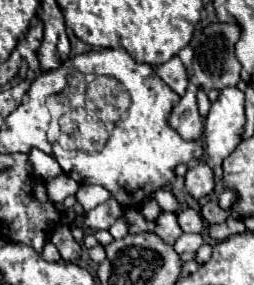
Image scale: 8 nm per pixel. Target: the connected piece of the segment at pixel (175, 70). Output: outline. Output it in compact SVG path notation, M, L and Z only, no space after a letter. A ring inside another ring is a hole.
M174 56L172 60L168 60L166 64L158 66L158 76L178 94L182 96L186 92L186 86L188 86L188 76L186 76L186 70L180 62L178 56Z

